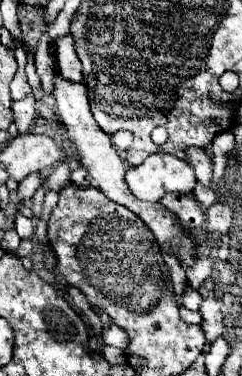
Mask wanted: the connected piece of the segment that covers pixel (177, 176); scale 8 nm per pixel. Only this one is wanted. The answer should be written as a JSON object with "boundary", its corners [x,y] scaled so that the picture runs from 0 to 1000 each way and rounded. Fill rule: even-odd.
{"boundary":[[[628,407],[512,471],[529,503],[579,535],[653,540],[686,513],[785,513],[810,492],[785,434],[702,407]]]}

